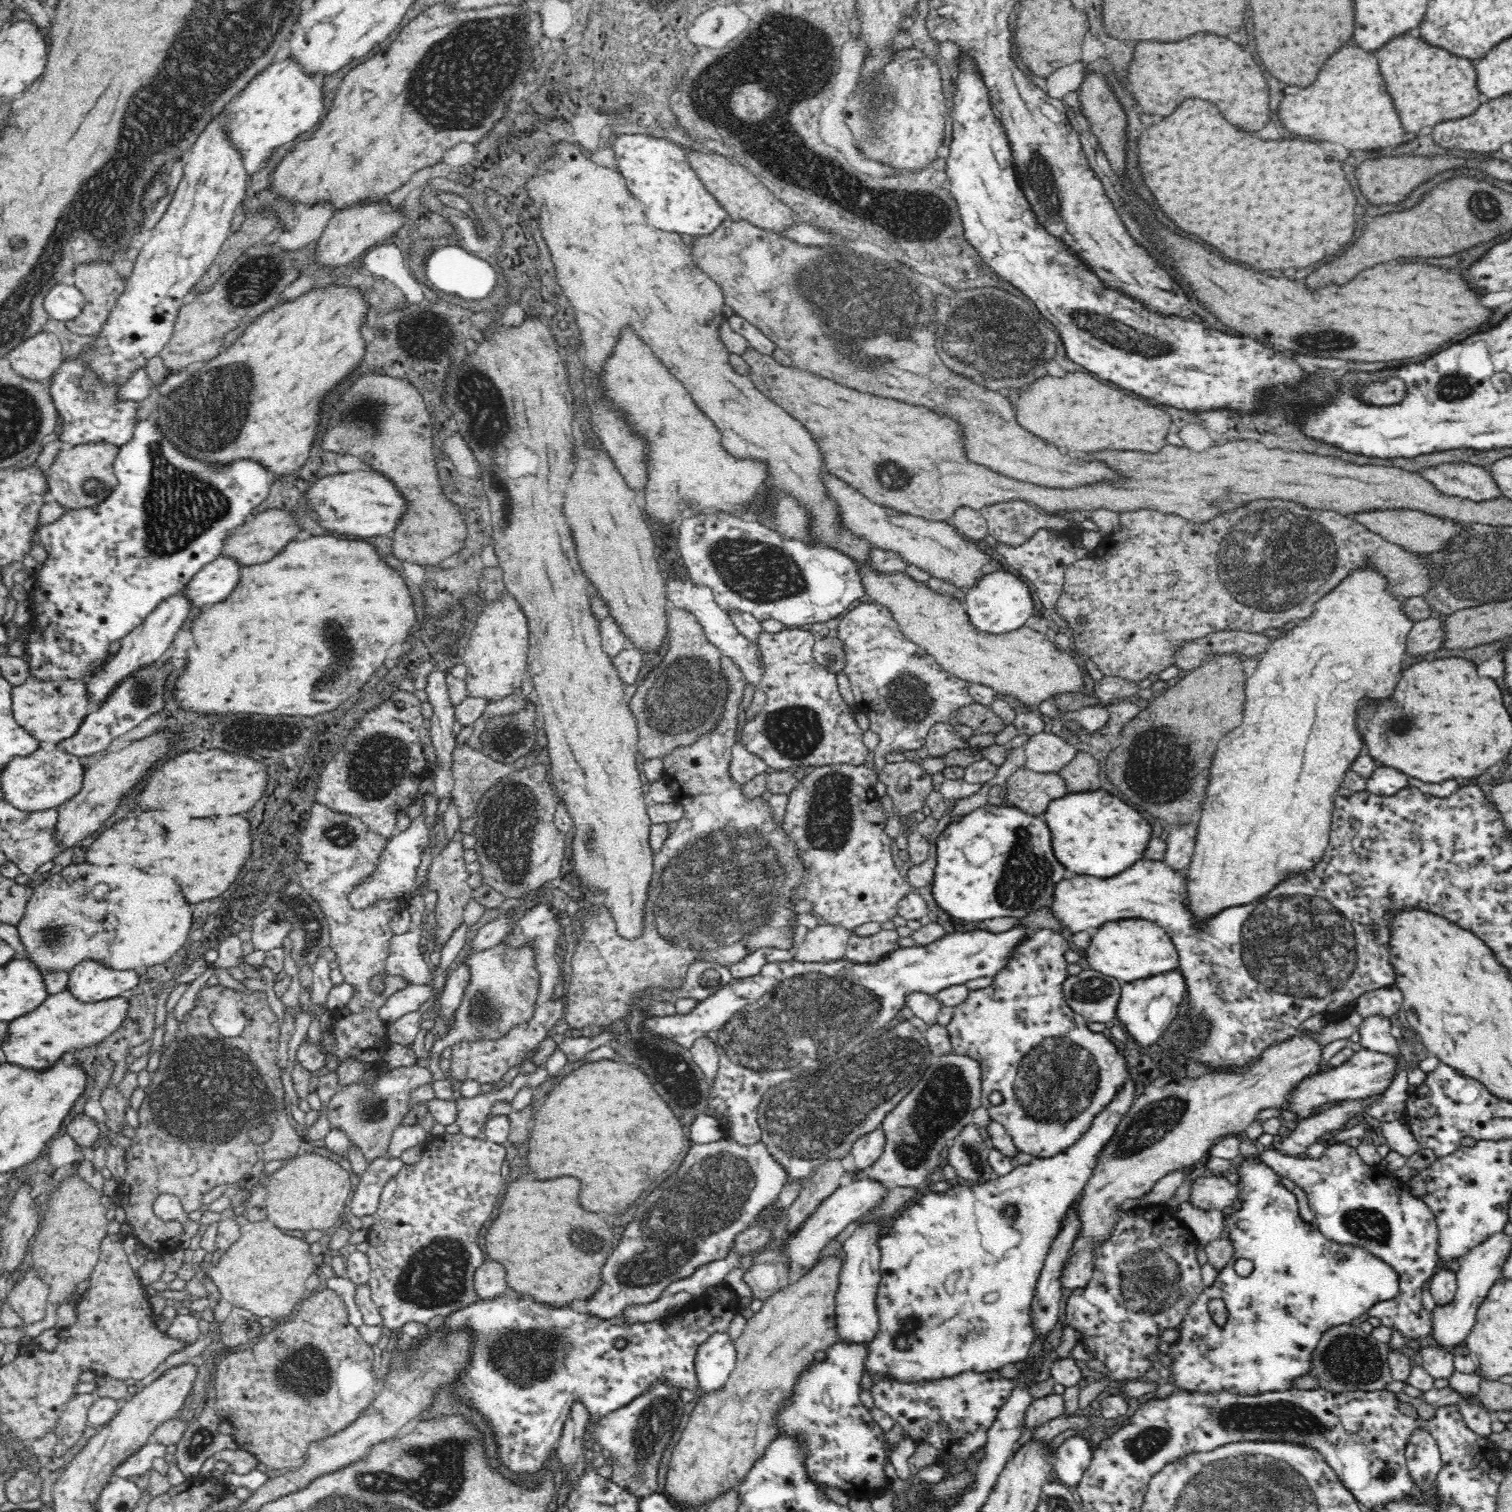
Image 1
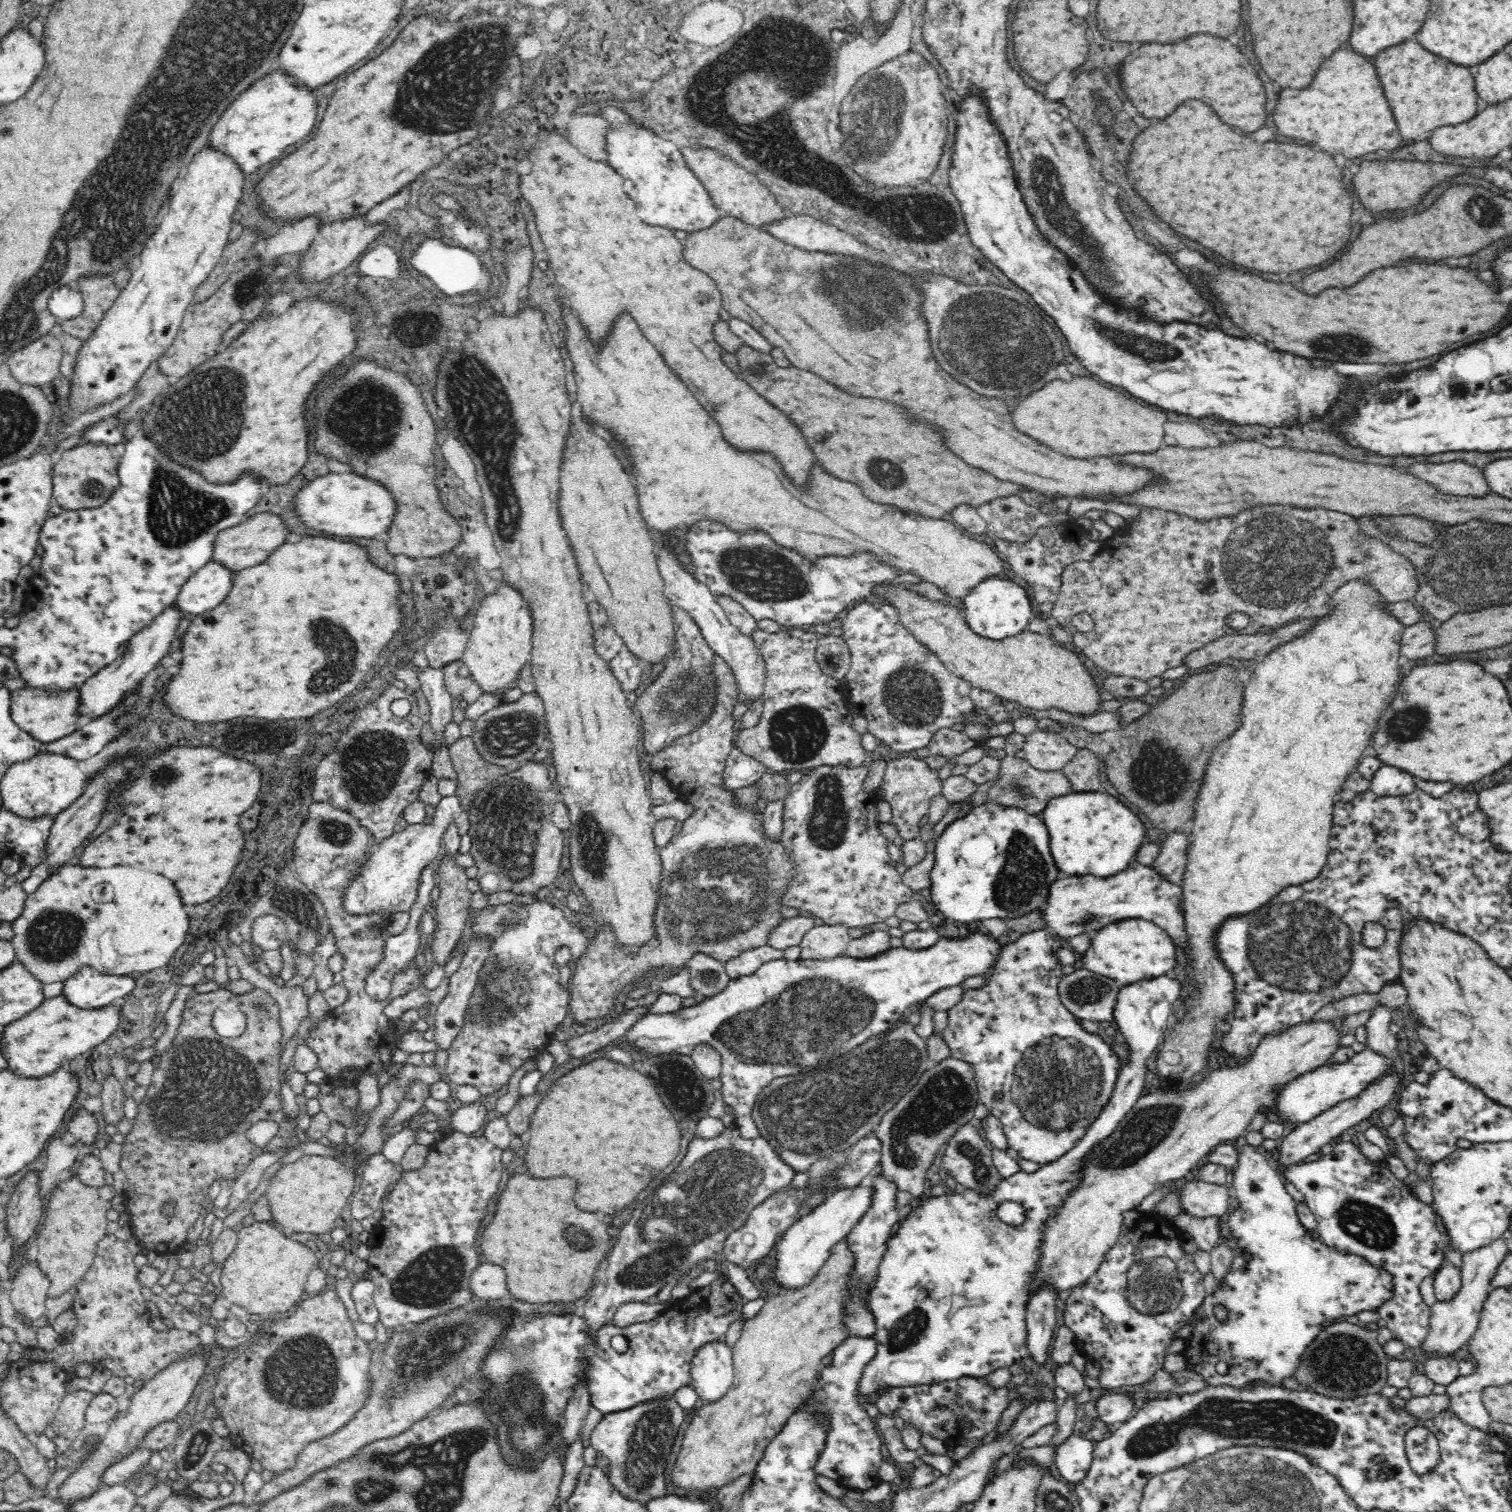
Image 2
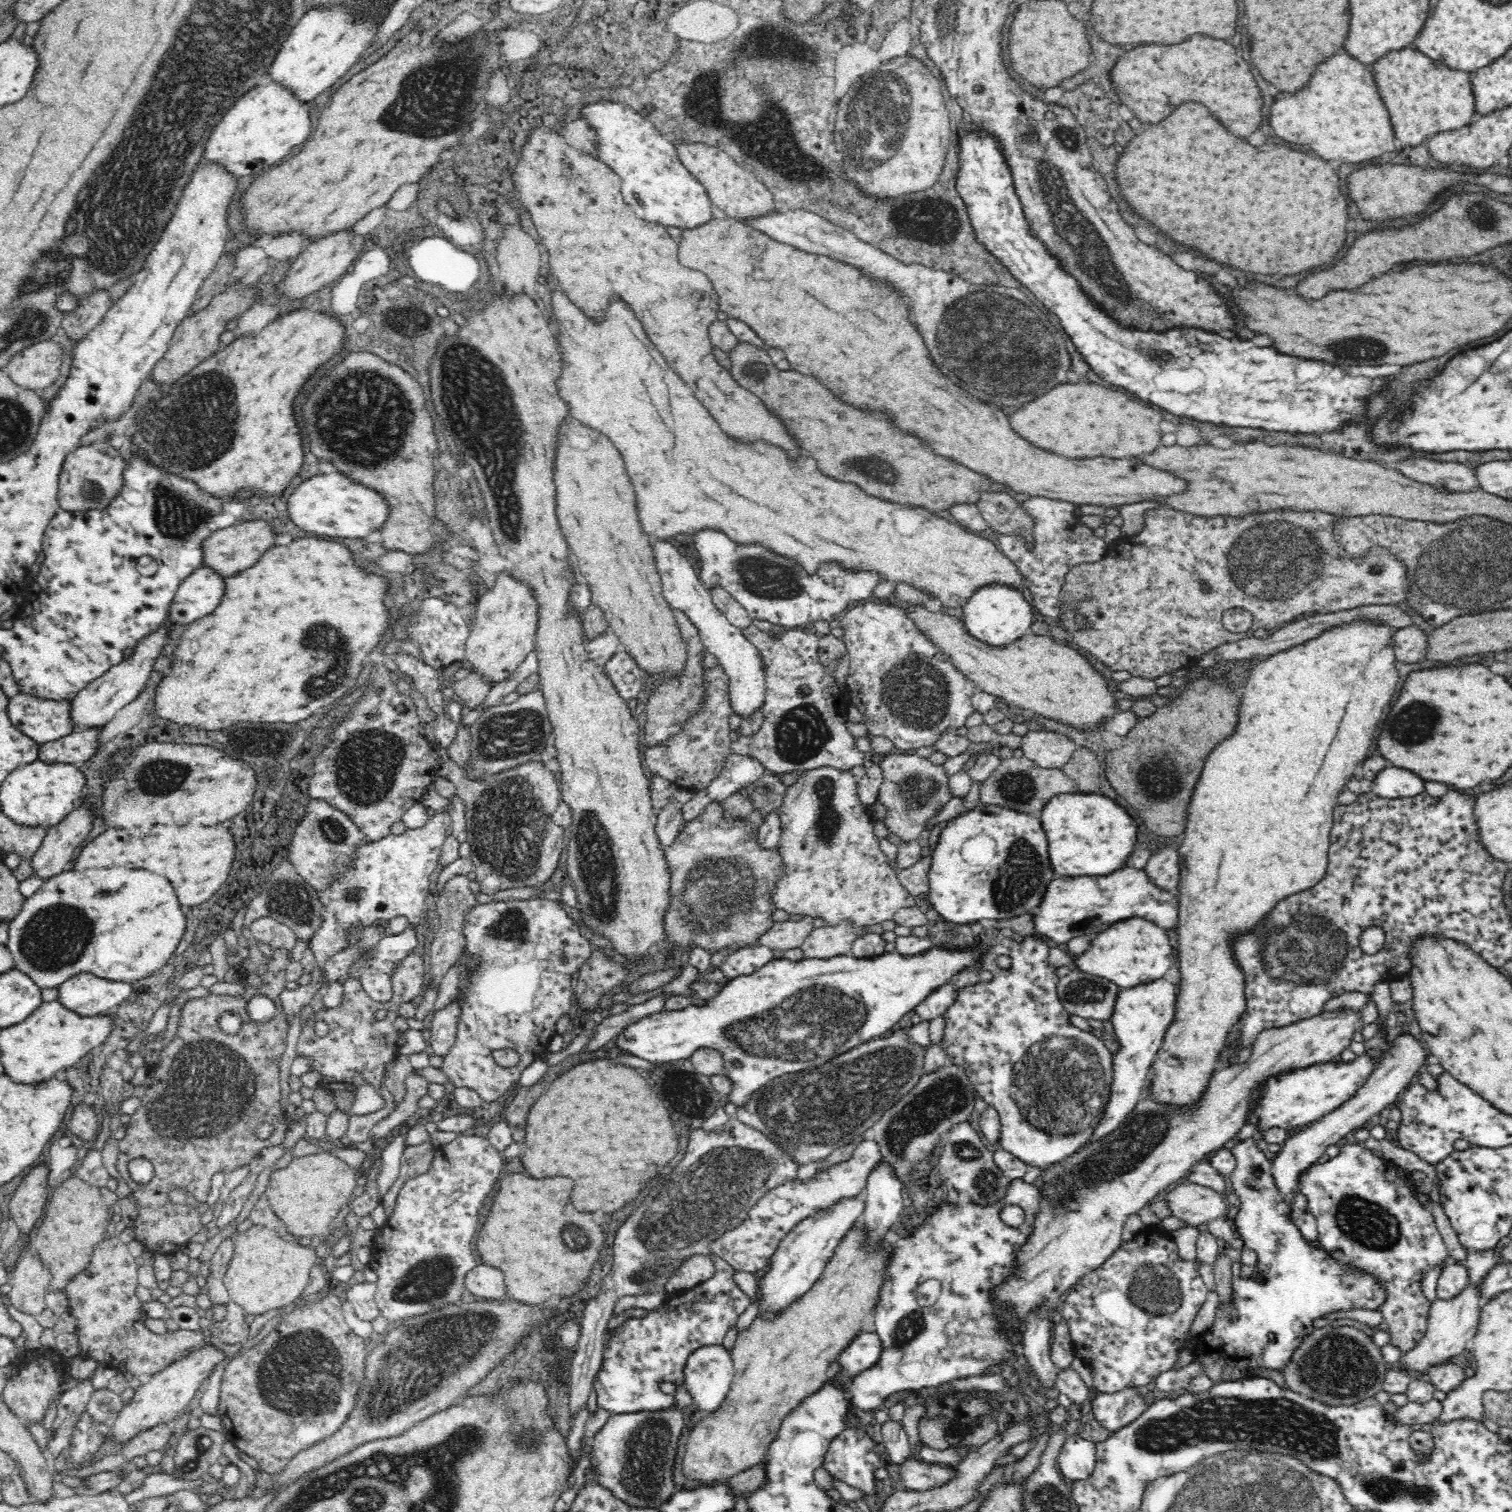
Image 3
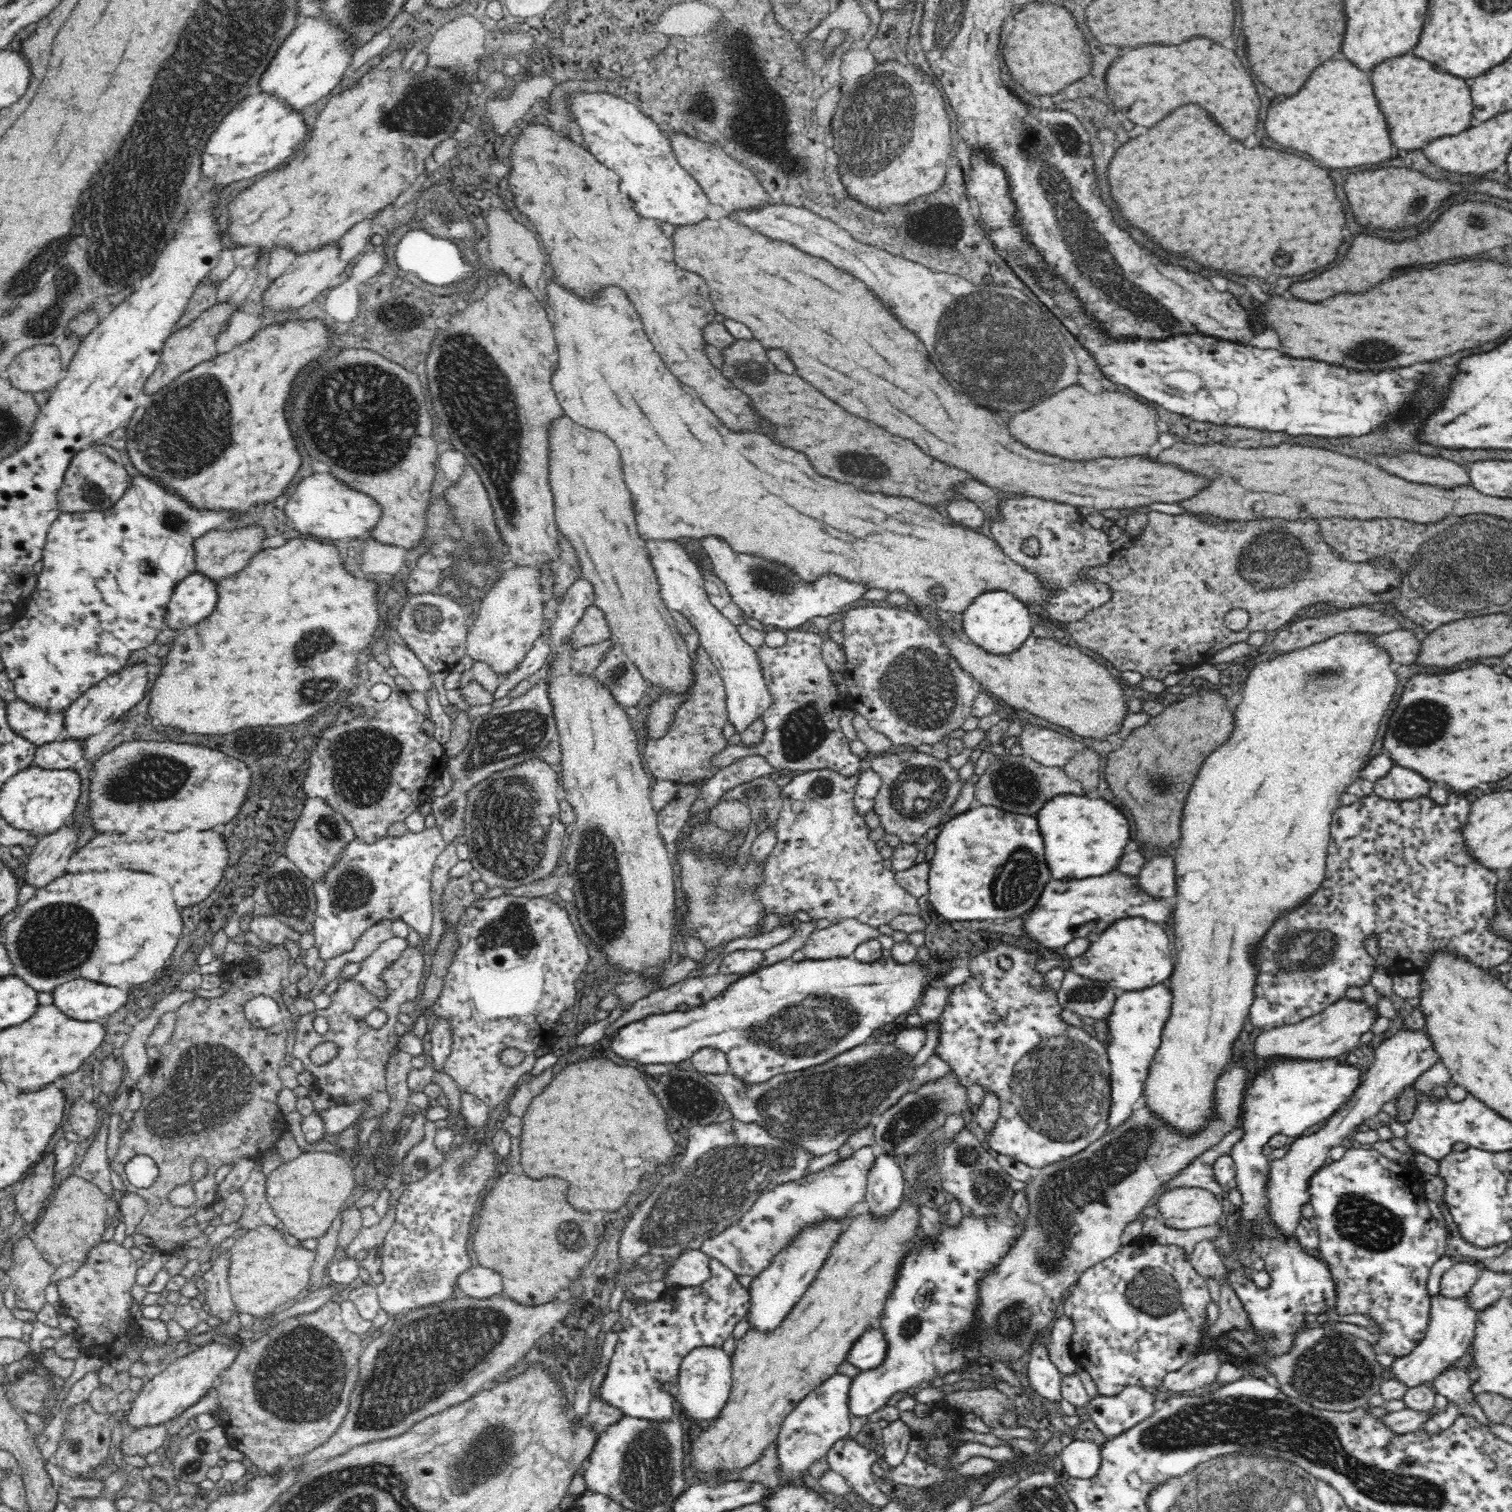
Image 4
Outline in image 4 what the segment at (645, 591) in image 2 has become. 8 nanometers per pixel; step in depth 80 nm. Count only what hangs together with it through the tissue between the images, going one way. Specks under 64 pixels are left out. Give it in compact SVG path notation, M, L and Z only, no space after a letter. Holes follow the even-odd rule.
M568 416L552 426L550 444L556 522L577 556L583 579L592 585L593 601L605 614L611 636L650 684L683 691L691 684L694 664L672 611L662 599L647 542L636 526L618 448L602 432L588 430Z

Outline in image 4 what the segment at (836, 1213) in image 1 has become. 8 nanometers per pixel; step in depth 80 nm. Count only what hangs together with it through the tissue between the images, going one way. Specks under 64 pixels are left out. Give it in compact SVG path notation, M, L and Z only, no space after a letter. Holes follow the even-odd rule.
M860 1206L853 1209L845 1217L828 1217L821 1221L803 1226L784 1248L778 1251L778 1254L772 1258L770 1266L755 1278L750 1286L750 1296L752 1306L747 1313L748 1324L750 1327L756 1327L762 1331L769 1331L776 1328L781 1320L792 1310L792 1307L802 1298L802 1295L812 1282L826 1258L830 1256L830 1250L838 1236L847 1229L850 1220L858 1211L862 1210Z

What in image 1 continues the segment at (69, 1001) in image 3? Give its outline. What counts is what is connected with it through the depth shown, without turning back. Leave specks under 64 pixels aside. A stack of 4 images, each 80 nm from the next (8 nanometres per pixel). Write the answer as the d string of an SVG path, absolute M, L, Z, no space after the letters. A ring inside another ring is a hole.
M96 959L81 960L69 973L67 989L81 1002L98 1002L124 995L139 984L139 972L115 969Z

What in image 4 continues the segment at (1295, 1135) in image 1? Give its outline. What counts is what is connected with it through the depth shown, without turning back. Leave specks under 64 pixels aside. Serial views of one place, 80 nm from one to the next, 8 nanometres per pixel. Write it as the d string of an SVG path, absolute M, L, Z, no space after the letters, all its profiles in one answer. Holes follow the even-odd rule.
M1394 1028L1389 1037L1375 1050L1374 1063L1368 1068L1364 1082L1354 1091L1354 1095L1322 1124L1322 1128L1294 1138L1286 1147L1286 1154L1282 1158L1271 1158L1268 1174L1271 1217L1284 1232L1295 1232L1296 1223L1302 1217L1300 1210L1309 1202L1308 1179L1318 1167L1324 1165L1329 1151L1334 1146L1340 1146L1344 1137L1349 1137L1348 1134L1354 1132L1356 1127L1363 1127L1366 1120L1382 1110L1384 1104L1392 1102L1404 1088L1411 1087L1425 1070L1438 1062L1438 1056L1433 1052L1425 1031Z

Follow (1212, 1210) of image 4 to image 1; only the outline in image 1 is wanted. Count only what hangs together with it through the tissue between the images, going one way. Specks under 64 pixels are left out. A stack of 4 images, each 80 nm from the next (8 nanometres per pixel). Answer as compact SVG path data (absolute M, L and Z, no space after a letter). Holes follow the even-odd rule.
M1222 1174L1200 1175L1192 1182L1190 1201L1202 1209L1223 1209L1230 1207L1238 1198L1240 1189Z

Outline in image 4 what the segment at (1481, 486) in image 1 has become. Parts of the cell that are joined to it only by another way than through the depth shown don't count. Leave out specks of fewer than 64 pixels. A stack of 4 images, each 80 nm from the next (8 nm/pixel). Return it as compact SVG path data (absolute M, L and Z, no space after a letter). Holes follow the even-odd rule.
M1404 454L1398 458L1378 458L1380 466L1394 475L1398 475L1413 484L1428 484L1438 486L1444 489L1452 489L1458 487L1472 486L1468 468L1462 468L1460 464L1456 464L1456 460L1446 460L1446 458L1430 458L1428 455L1422 454Z

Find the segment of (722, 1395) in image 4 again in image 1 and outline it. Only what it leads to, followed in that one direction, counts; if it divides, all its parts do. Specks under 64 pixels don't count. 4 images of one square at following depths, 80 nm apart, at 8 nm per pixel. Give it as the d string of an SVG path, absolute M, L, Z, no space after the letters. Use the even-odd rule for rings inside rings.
M713 1332L699 1345L695 1358L699 1390L718 1390L732 1374L736 1360L736 1347L730 1333Z

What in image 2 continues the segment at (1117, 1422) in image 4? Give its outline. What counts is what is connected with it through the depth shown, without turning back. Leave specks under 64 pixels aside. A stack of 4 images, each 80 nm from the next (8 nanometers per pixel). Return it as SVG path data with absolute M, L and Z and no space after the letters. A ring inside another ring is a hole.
M1119 1391L1108 1392L1101 1396L1094 1405L1095 1415L1104 1423L1110 1425L1115 1422L1124 1422L1133 1416L1134 1400Z

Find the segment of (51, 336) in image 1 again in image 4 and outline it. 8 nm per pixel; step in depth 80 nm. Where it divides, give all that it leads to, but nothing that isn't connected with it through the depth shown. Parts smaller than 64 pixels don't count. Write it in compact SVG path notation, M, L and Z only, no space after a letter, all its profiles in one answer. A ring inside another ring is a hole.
M38 344L24 350L9 364L6 376L22 391L52 390L64 377L60 351L54 344Z

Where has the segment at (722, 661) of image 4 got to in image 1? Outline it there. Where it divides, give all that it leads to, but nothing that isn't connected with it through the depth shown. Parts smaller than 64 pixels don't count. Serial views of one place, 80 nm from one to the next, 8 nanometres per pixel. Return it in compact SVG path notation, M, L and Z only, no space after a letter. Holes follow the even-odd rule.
M671 576L666 581L665 592L667 598L672 601L675 608L688 611L694 615L700 621L700 624L704 627L704 632L712 644L716 645L723 656L732 658L742 669L746 682L750 682L754 686L758 686L764 674L764 665L762 665L761 653L758 648L758 644L750 642L734 625L734 621L731 619L727 612L724 612L719 604L715 601L713 592L708 587L696 587L692 585L690 580L682 580Z

